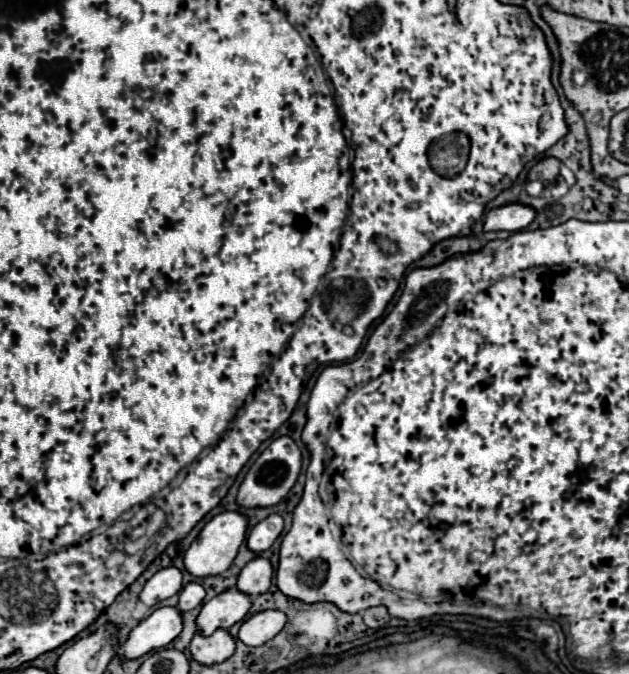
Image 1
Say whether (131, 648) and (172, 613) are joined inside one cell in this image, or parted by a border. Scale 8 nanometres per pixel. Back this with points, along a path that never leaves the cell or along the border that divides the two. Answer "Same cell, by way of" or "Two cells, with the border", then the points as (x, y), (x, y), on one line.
Same cell, by way of (145, 641)

